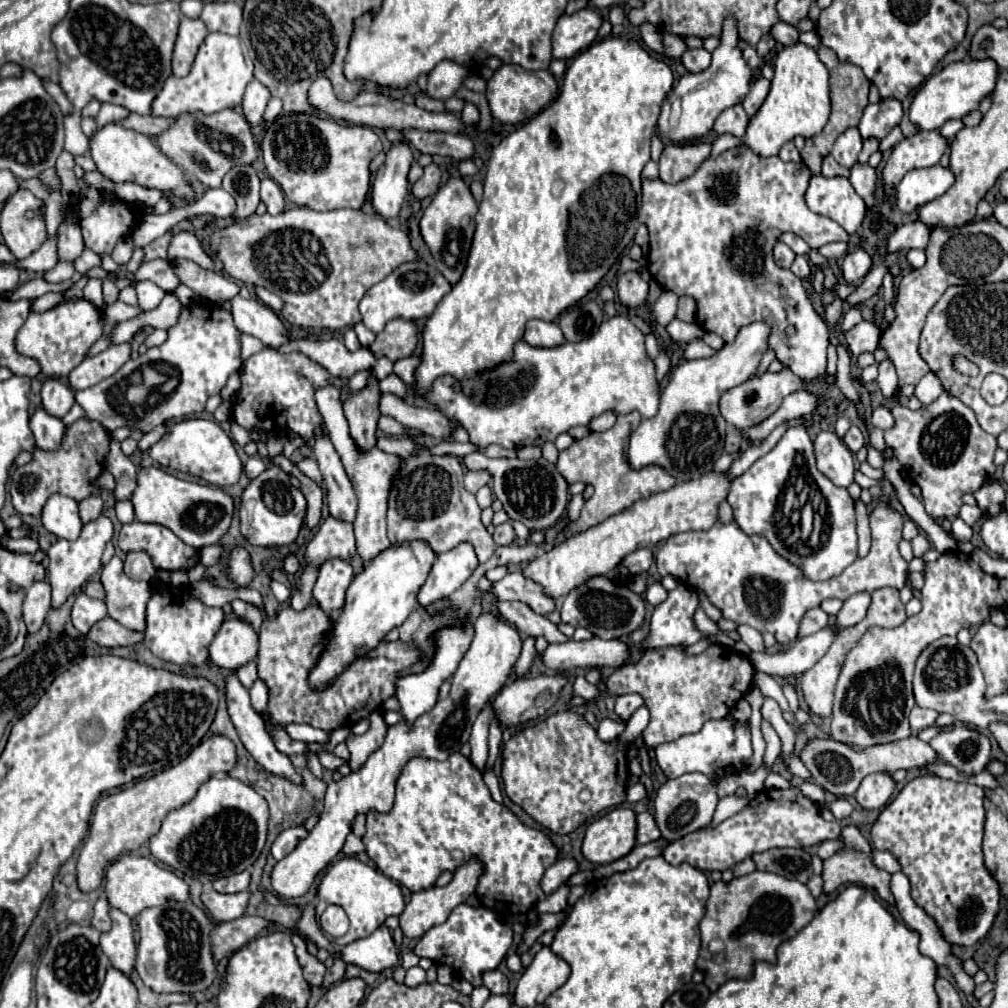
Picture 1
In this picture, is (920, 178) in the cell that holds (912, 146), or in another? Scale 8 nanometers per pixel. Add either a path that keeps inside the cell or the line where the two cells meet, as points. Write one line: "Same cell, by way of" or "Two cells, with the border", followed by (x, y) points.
Two cells, with the border (894, 192), (897, 183), (909, 171), (933, 167), (933, 165), (939, 164)

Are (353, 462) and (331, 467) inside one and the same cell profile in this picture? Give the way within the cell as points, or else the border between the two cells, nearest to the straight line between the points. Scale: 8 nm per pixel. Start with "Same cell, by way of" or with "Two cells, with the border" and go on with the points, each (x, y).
Two cells, with the border (328, 434), (335, 446), (335, 451), (341, 457), (343, 467), (355, 490), (358, 507), (355, 520), (352, 523)

